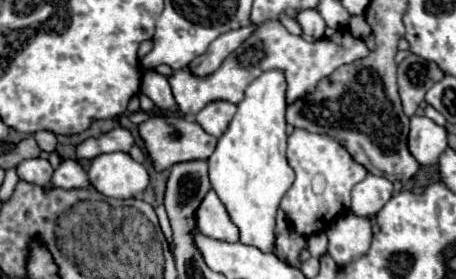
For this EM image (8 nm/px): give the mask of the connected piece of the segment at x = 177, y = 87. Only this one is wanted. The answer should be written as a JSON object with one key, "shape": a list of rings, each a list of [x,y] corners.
{"shape":[[[266,20],[256,28],[256,32],[236,52],[232,52],[220,64],[220,68],[216,72],[212,72],[208,76],[196,76],[188,68],[180,68],[168,76],[168,82],[172,86],[172,94],[174,94],[176,102],[180,104],[180,112],[188,118],[188,116],[196,116],[208,102],[214,102],[214,100],[226,100],[226,102],[238,104],[244,96],[244,88],[252,80],[256,80],[256,76],[260,76],[266,70],[280,68],[286,72],[286,80],[288,80],[286,98],[288,98],[288,104],[292,104],[294,100],[312,92],[314,86],[322,78],[332,74],[338,66],[350,64],[366,54],[368,54],[366,44],[362,40],[354,38],[346,28],[338,30],[330,38],[306,40],[302,36],[292,36],[280,24],[280,20]]]}

